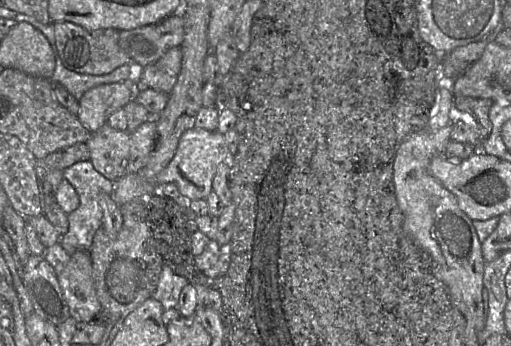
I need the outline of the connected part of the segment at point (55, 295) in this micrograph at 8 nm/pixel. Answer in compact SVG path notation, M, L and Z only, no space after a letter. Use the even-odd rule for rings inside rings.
M31 255L22 268L22 282L31 299L34 313L59 326L71 317L58 275L44 256Z

